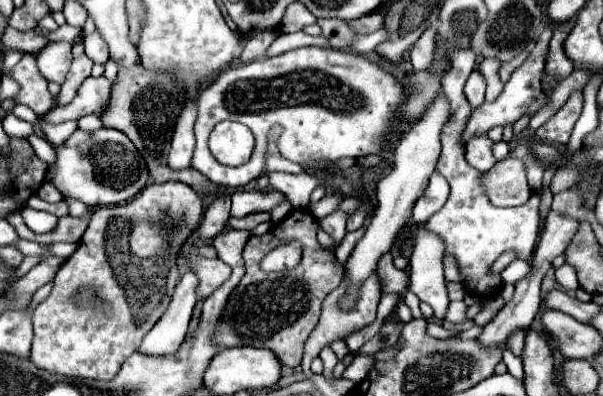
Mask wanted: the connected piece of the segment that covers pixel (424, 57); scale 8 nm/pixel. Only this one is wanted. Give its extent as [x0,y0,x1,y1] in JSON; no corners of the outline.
[411,26,437,70]

